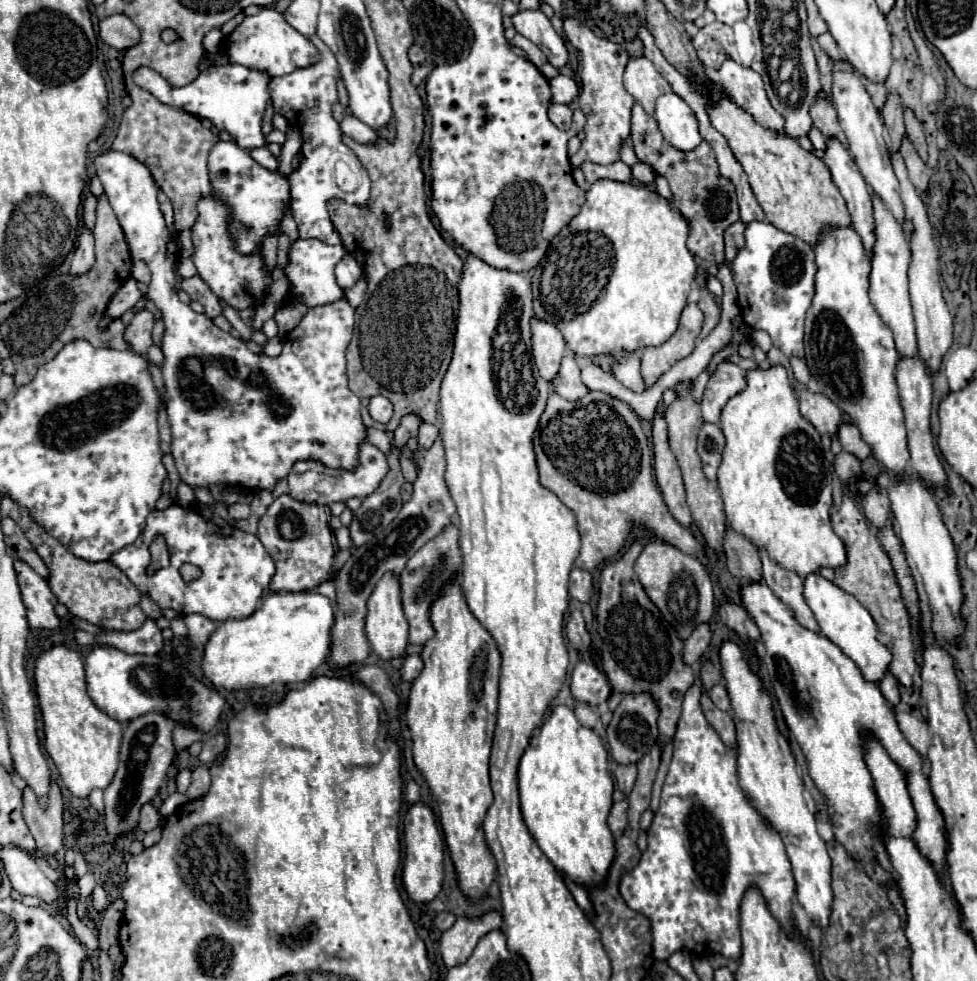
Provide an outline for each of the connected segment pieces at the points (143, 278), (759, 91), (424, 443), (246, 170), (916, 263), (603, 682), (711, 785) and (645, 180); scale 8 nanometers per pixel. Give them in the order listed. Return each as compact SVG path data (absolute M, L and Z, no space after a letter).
M133 260L133 266L131 266L131 276L139 282L145 282L149 284L151 282L151 272L149 272L149 266L143 262L143 260Z
M727 58L723 62L723 66L719 70L713 70L713 74L709 74L709 76L715 78L717 82L721 82L725 86L725 90L729 92L731 100L737 102L739 106L743 106L749 114L753 114L753 118L761 126L773 128L775 132L783 132L785 120L769 104L769 98L763 88L763 80L761 80L761 76L757 76L757 72Z
M421 422L419 434L417 434L419 448L429 448L429 444L433 444L433 440L437 440L437 438L439 438L439 426L437 424Z
M219 140L209 154L209 178L211 186L233 212L231 234L239 252L255 252L267 232L279 230L283 208L289 202L289 182L285 176L261 168L253 158L249 158L249 152L239 148L235 142Z
M889 152L893 172L901 184L901 200L905 206L905 216L913 224L913 230L907 234L909 250L911 250L911 264L909 264L909 294L911 294L911 304L913 304L913 318L915 318L915 328L917 328L917 344L919 344L919 356L927 364L929 372L937 370L941 364L943 354L949 350L953 342L953 318L947 310L947 304L941 296L941 286L939 286L939 254L935 248L935 236L933 236L933 226L927 216L927 208L921 200L921 194L913 184L909 182L909 174L905 168L905 160L899 152Z
M579 660L571 674L571 694L579 702L599 706L607 702L611 688L609 688L607 676L593 662Z
M693 684L685 694L681 720L673 740L673 758L661 792L661 806L647 832L649 846L641 854L639 864L619 882L619 892L627 906L651 920L655 960L667 960L677 950L689 954L719 952L737 960L741 954L739 902L749 886L757 886L763 892L769 910L783 928L791 928L793 924L791 898L795 896L795 880L781 836L739 786L735 766L737 754L723 744L719 734L705 720L699 706L701 694L703 690L699 684Z
M637 162L631 166L631 172L633 172L633 178L645 186L651 186L653 184L653 178L655 178L655 172L653 168L647 164L647 162Z

